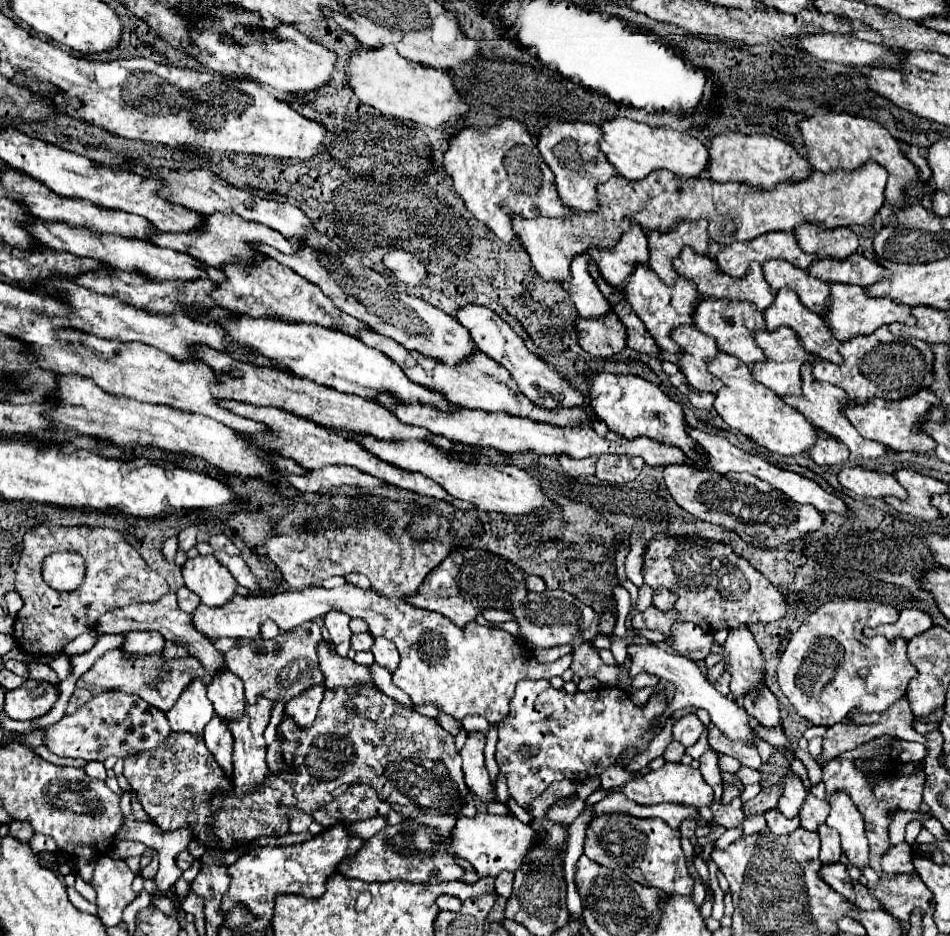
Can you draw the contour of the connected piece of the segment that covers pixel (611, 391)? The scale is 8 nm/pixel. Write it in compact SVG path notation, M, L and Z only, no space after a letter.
M597 373L589 377L589 397L591 397L591 407L597 419L607 423L611 431L619 433L625 439L635 439L637 435L645 435L659 443L675 445L685 453L685 457L693 463L693 467L705 469L701 455L697 451L697 445L685 431L685 419L683 419L681 405L671 401L657 385L637 375Z

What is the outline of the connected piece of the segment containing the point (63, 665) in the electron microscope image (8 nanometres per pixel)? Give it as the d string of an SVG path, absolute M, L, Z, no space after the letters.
M59 655L50 662L49 666L58 674L60 681L63 681L70 674L70 657Z

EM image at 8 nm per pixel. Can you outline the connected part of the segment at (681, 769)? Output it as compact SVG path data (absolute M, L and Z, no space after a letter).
M665 763L661 769L643 775L637 781L629 781L623 789L627 799L639 805L657 805L657 803L681 803L689 807L709 805L713 801L713 789L705 783L699 769L683 763Z

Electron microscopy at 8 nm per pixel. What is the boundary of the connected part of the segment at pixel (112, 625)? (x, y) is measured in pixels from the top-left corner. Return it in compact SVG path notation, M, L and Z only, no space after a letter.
M167 593L167 595L163 595L155 603L133 603L129 607L121 607L117 611L109 611L109 613L101 615L101 619L97 619L97 627L93 627L95 635L103 635L103 633L129 633L129 631L159 631L167 641L175 641L175 643L183 645L189 651L189 655L197 657L211 675L225 667L223 653L217 651L213 647L213 643L209 639L205 639L205 635L197 633L197 629L193 627L191 619L189 619L189 613L179 609L175 593Z

